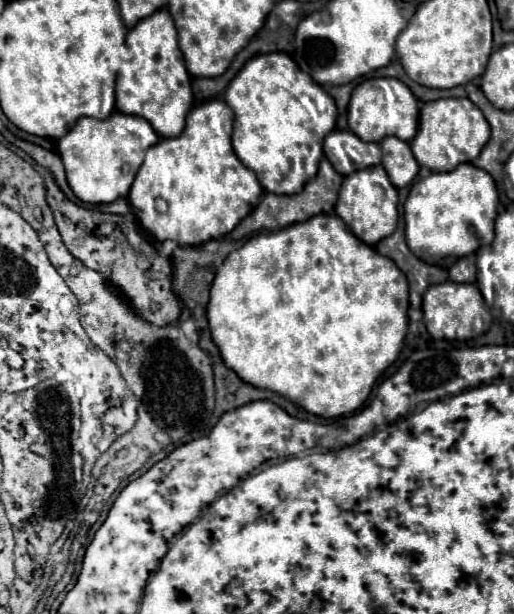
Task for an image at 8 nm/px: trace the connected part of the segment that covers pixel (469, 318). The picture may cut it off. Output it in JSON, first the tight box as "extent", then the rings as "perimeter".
{"extent":[423,281,491,339],"perimeter":[[[445,281],[439,285],[431,285],[423,297],[423,313],[425,326],[435,339],[471,339],[485,333],[491,325],[491,313],[483,305],[483,295],[477,285],[471,283],[453,283]]]}

